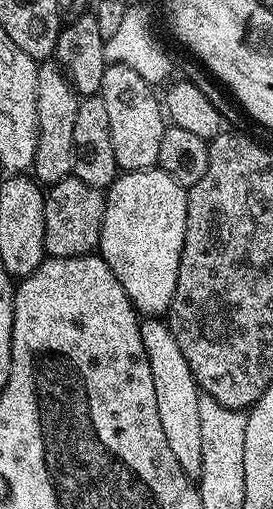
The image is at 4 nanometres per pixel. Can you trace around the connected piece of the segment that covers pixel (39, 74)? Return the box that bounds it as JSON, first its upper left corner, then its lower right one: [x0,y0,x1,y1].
[31,59,81,187]

